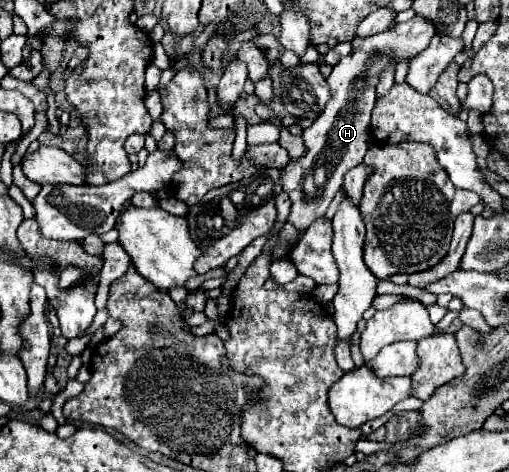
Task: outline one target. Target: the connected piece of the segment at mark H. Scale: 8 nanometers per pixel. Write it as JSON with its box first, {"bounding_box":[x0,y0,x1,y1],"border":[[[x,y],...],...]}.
{"bounding_box":[280,16,436,230],"border":[[[416,16],[376,36],[352,40],[352,48],[354,48],[352,54],[342,58],[332,68],[332,74],[328,78],[332,98],[328,100],[324,112],[302,134],[308,154],[296,162],[288,162],[288,166],[282,170],[282,176],[280,176],[282,190],[288,192],[292,200],[292,210],[288,216],[288,222],[292,226],[306,230],[316,218],[324,216],[332,198],[342,188],[344,174],[362,162],[368,150],[370,114],[376,100],[376,84],[378,84],[380,72],[392,60],[398,62],[402,58],[406,60],[414,58],[430,44],[434,34],[436,34],[434,24],[422,16]]]}

